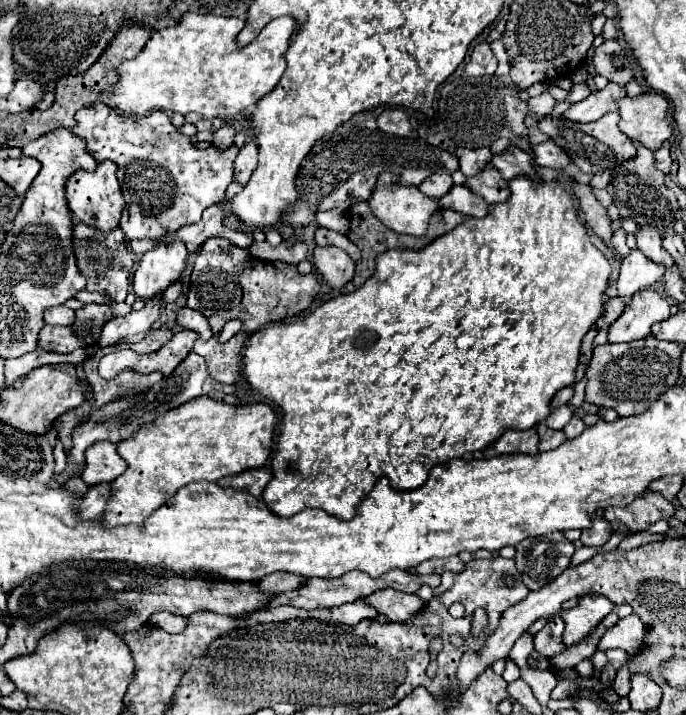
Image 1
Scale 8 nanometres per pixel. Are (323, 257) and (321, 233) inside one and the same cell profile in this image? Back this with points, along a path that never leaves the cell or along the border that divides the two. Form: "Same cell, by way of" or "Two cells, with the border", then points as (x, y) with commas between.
Two cells, with the border (317, 246), (335, 246), (341, 248), (342, 250), (345, 250), (348, 253), (348, 256), (355, 262), (355, 265)

